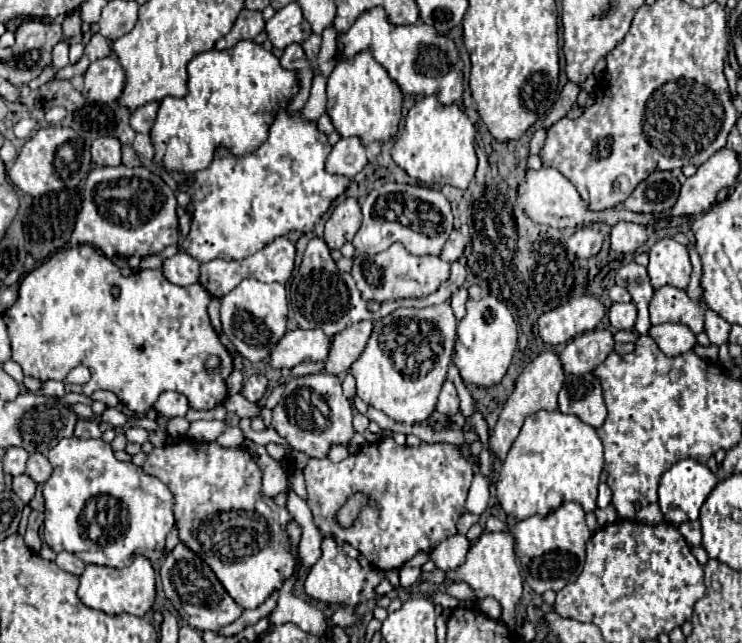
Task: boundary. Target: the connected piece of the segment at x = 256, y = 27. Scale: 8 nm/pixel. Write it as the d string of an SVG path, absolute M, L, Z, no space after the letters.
M244 8L240 12L240 16L236 18L232 30L224 38L220 38L216 42L216 48L218 50L228 50L236 42L240 42L240 40L254 40L262 30L264 30L264 18L262 18L262 14Z

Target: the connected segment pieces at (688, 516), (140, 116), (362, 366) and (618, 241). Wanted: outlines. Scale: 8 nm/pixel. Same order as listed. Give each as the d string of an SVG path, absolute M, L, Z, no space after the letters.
M694 458L676 462L670 470L666 470L666 474L662 476L660 488L658 488L658 504L660 504L662 514L672 524L696 520L700 514L700 506L704 504L704 500L708 498L708 494L714 490L716 484L718 484L718 476L706 464L700 464Z
M150 102L150 104L144 104L140 106L138 110L132 112L130 116L130 126L136 130L136 132L142 132L142 134L148 134L150 132L150 126L156 118L156 110L158 110L158 102Z
M448 302L428 308L398 308L390 316L380 318L366 350L350 368L356 378L356 394L394 422L408 426L426 422L436 410L438 394L446 380L456 326L458 320Z
M618 222L610 230L610 246L614 252L628 254L648 240L648 228L634 222Z

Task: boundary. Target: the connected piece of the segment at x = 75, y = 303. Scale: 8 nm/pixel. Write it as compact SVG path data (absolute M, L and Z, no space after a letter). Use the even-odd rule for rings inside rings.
M78 246L78 248L58 250L56 254L52 254L44 264L40 264L36 270L32 270L32 272L22 280L16 304L4 312L4 320L6 320L8 332L10 332L10 340L12 340L12 360L22 366L22 370L24 370L26 376L40 378L42 382L46 382L46 380L64 382L64 380L66 380L66 374L68 374L72 368L76 368L78 364L82 364L82 366L86 364L88 370L90 370L90 374L92 374L90 382L84 384L84 386L66 384L66 392L76 392L76 394L80 394L80 390L82 390L82 394L92 396L94 390L110 390L110 392L114 392L114 394L118 396L118 400L120 400L128 410L132 410L132 412L138 414L138 416L148 414L148 412L154 408L154 402L158 400L158 396L160 396L162 392L168 392L168 390L184 394L184 396L188 398L188 402L190 402L190 408L194 408L194 410L210 410L210 408L214 408L214 406L218 406L218 404L222 404L222 402L226 400L226 396L228 396L226 378L232 374L232 368L234 368L234 366L232 366L232 356L230 356L228 350L220 344L218 334L216 334L216 330L212 328L212 324L210 324L210 320L208 320L208 312L206 312L208 298L210 298L210 294L208 294L200 284L194 284L194 286L188 286L188 288L184 288L184 286L174 286L172 282L168 282L168 280L164 278L164 274L162 274L160 270L140 270L140 272L134 272L134 274L130 274L130 276L122 276L120 270L118 270L116 266L112 266L112 262L110 262L106 256L102 256L100 250L94 250L92 246ZM110 284L118 284L118 286L120 286L120 296L118 296L118 298L112 298L112 296L110 296ZM210 354L216 354L216 356L222 358L222 370L220 370L218 374L210 374L210 372L204 370L204 360L206 360Z

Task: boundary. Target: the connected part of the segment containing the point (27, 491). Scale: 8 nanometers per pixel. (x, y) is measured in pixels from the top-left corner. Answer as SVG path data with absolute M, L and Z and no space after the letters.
M20 474L20 476L16 476L16 478L14 478L12 488L14 488L14 492L18 494L18 498L22 498L22 502L24 502L24 504L28 504L28 502L34 498L36 482L34 482L30 476Z

